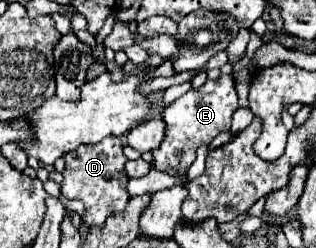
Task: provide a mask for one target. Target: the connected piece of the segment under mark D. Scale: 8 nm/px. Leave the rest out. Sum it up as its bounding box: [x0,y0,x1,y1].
[60,135,130,227]

